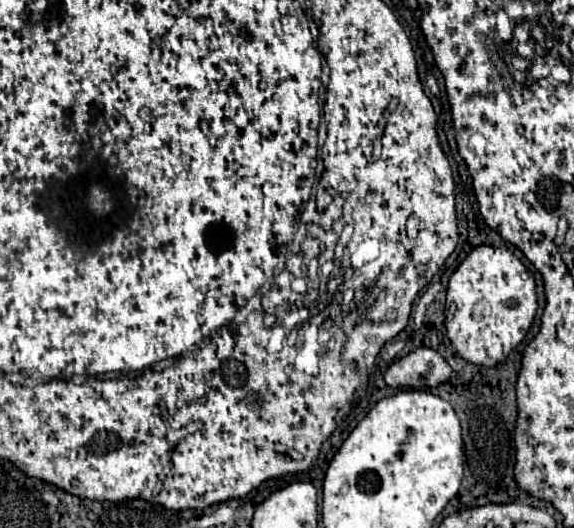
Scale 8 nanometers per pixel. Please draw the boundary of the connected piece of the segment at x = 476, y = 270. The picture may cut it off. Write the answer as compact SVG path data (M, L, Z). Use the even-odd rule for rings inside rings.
M477 246L457 266L447 284L445 330L457 354L473 364L495 366L527 334L537 312L535 280L507 248Z

